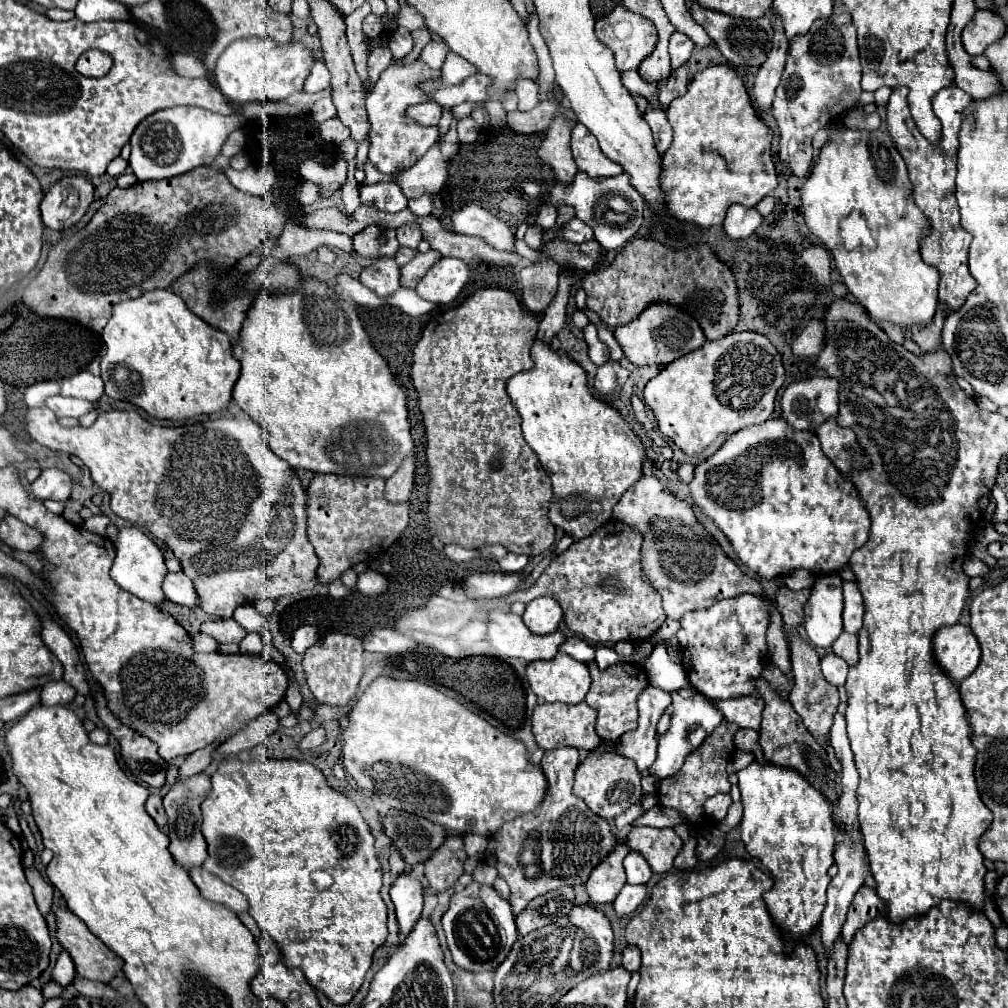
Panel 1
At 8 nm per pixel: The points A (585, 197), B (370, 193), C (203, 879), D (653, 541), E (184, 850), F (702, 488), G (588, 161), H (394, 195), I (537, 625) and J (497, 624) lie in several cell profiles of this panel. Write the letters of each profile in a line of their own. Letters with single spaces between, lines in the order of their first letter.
A
B H
C
D
E
F
G
I
J

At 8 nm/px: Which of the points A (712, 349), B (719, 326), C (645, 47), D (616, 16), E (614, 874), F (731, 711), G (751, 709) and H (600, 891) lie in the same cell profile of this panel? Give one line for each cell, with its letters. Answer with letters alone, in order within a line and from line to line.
A
B
C D
E H
F G

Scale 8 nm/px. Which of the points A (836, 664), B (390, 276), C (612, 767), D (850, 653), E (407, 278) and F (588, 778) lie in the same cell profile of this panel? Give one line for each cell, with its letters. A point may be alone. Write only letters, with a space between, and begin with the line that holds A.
A
B
C F
D
E

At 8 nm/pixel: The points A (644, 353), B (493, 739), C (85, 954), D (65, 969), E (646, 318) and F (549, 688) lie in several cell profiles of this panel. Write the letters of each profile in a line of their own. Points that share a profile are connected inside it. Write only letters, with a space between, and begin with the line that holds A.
A E
B
C
D
F

